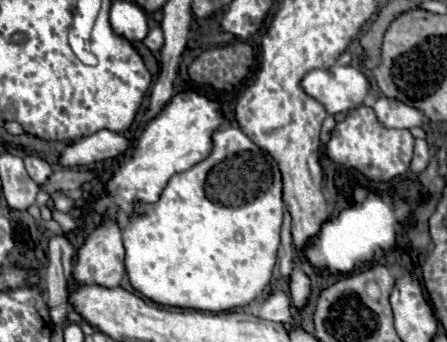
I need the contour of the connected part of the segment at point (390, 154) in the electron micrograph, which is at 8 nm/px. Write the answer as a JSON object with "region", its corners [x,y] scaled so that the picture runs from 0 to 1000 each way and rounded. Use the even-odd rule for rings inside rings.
{"region":[[[805,310],[801,322],[787,322],[765,357],[752,363],[743,404],[729,421],[729,456],[774,491],[801,491],[832,526],[868,532],[881,515],[895,515],[913,497],[922,433],[926,404],[913,380],[868,380],[841,351],[832,316]]]}

